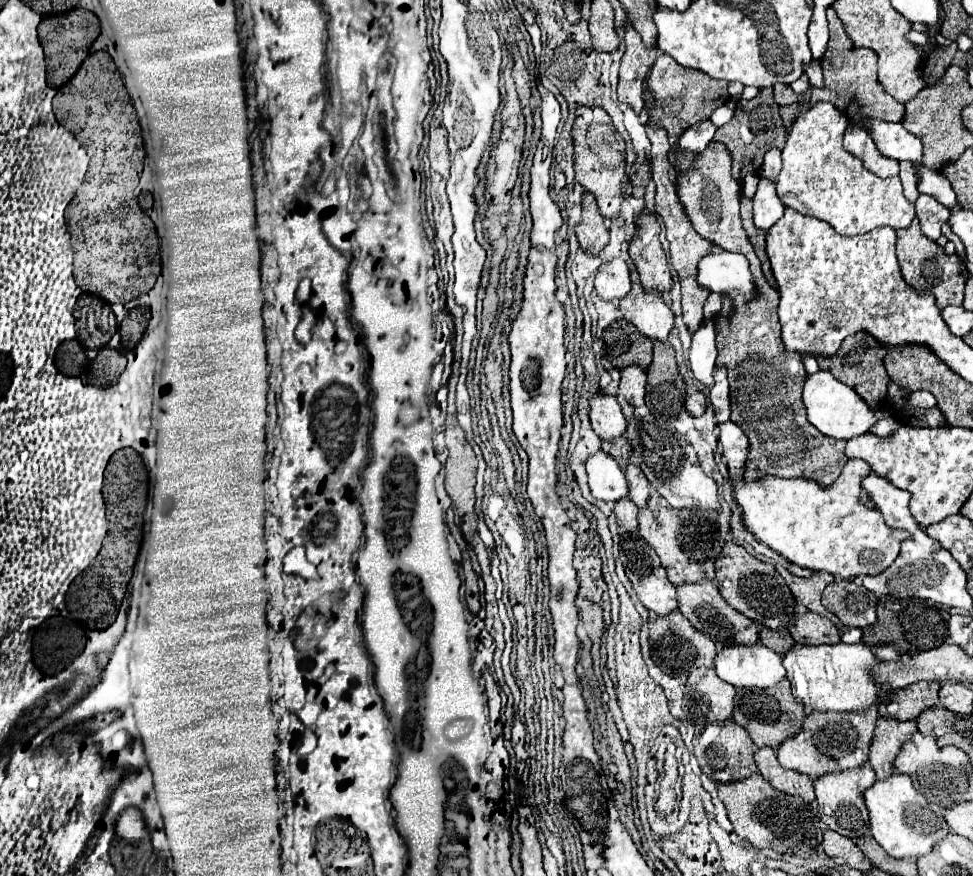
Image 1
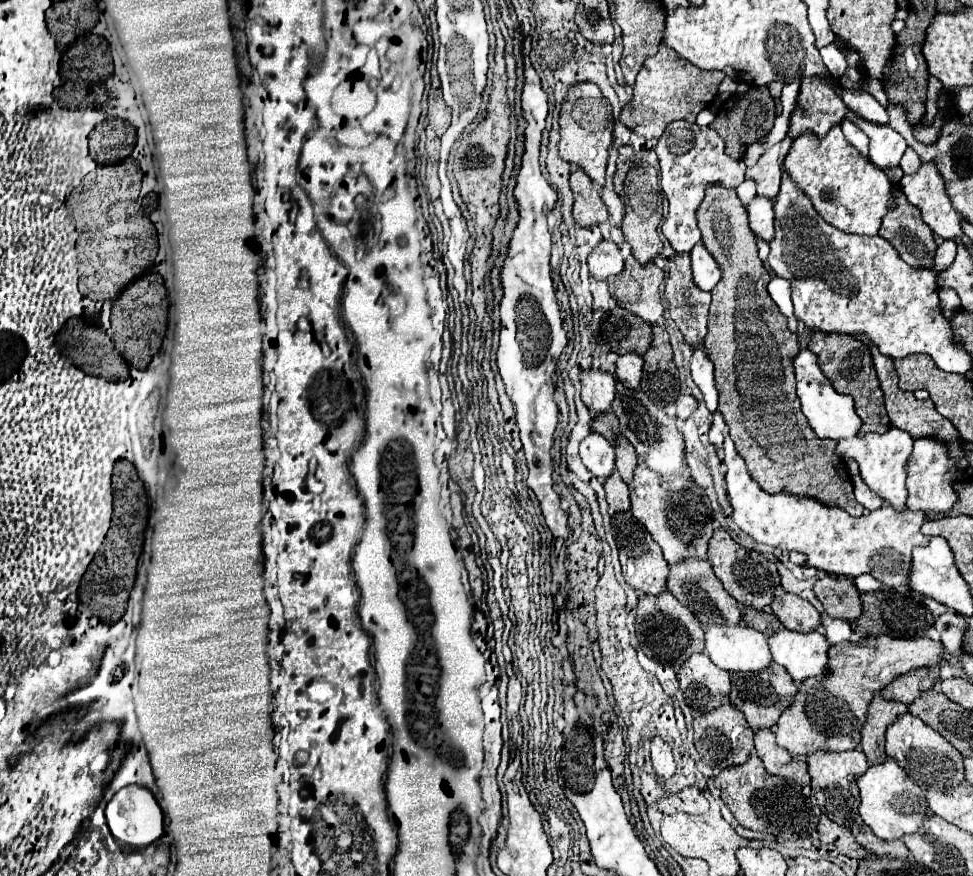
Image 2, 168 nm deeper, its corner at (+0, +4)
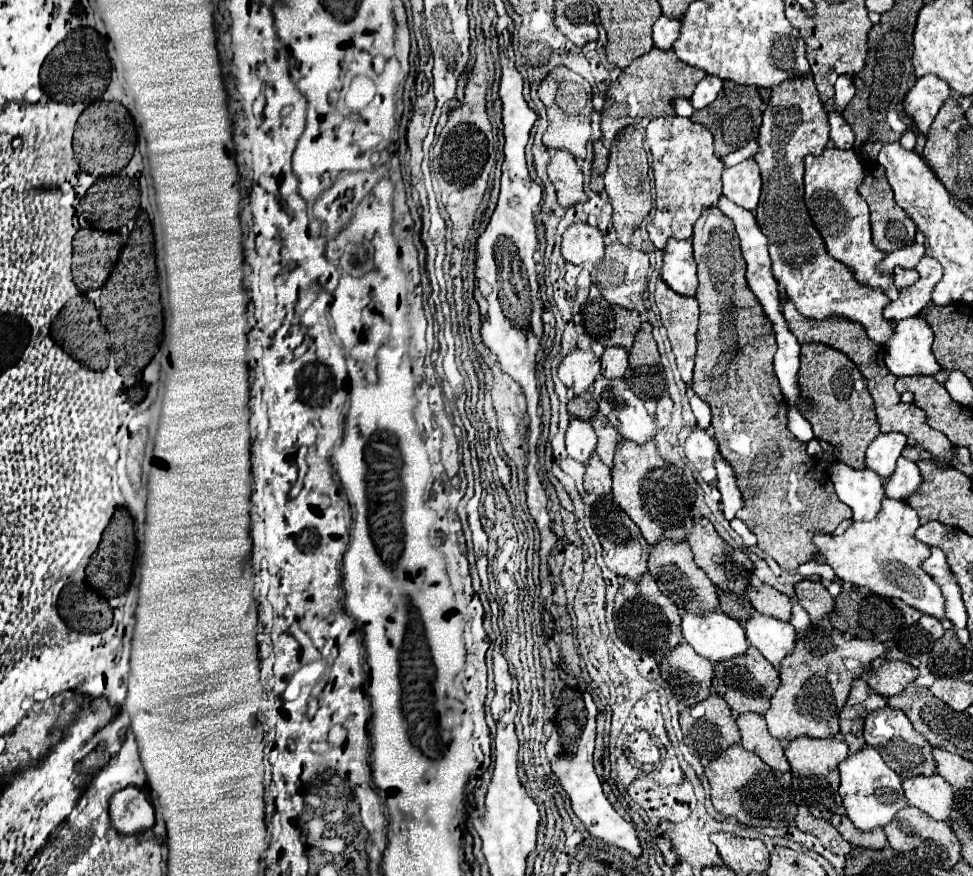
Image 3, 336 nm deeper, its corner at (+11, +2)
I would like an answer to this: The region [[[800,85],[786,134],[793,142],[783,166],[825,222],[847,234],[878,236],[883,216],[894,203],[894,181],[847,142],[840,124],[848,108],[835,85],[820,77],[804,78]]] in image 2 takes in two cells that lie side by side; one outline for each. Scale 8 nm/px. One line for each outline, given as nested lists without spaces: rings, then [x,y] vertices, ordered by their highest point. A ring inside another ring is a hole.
[[[820,77],[804,78],[800,85],[786,136],[793,141],[803,133],[822,138],[830,128],[843,123],[847,105],[838,95],[835,85]]]
[[[840,125],[822,138],[803,133],[792,142],[783,166],[825,222],[847,234],[878,236],[883,216],[894,203],[894,181],[847,142]]]

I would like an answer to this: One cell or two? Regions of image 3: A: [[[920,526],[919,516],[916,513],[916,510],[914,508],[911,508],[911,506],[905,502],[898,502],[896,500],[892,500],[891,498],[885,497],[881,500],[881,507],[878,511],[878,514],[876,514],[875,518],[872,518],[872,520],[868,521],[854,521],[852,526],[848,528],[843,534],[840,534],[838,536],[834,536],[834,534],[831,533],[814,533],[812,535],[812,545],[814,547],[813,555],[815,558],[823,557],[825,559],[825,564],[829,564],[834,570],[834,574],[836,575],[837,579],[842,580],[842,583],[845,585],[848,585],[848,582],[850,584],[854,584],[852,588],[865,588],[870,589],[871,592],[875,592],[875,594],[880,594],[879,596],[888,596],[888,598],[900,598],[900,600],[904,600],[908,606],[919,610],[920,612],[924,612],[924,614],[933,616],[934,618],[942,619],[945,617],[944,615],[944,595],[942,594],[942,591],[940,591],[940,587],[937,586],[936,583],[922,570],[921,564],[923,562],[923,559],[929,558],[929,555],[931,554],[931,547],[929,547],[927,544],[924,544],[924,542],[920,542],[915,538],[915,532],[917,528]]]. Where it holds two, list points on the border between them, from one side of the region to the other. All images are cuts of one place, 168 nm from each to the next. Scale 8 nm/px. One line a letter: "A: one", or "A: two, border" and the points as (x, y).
A: one

